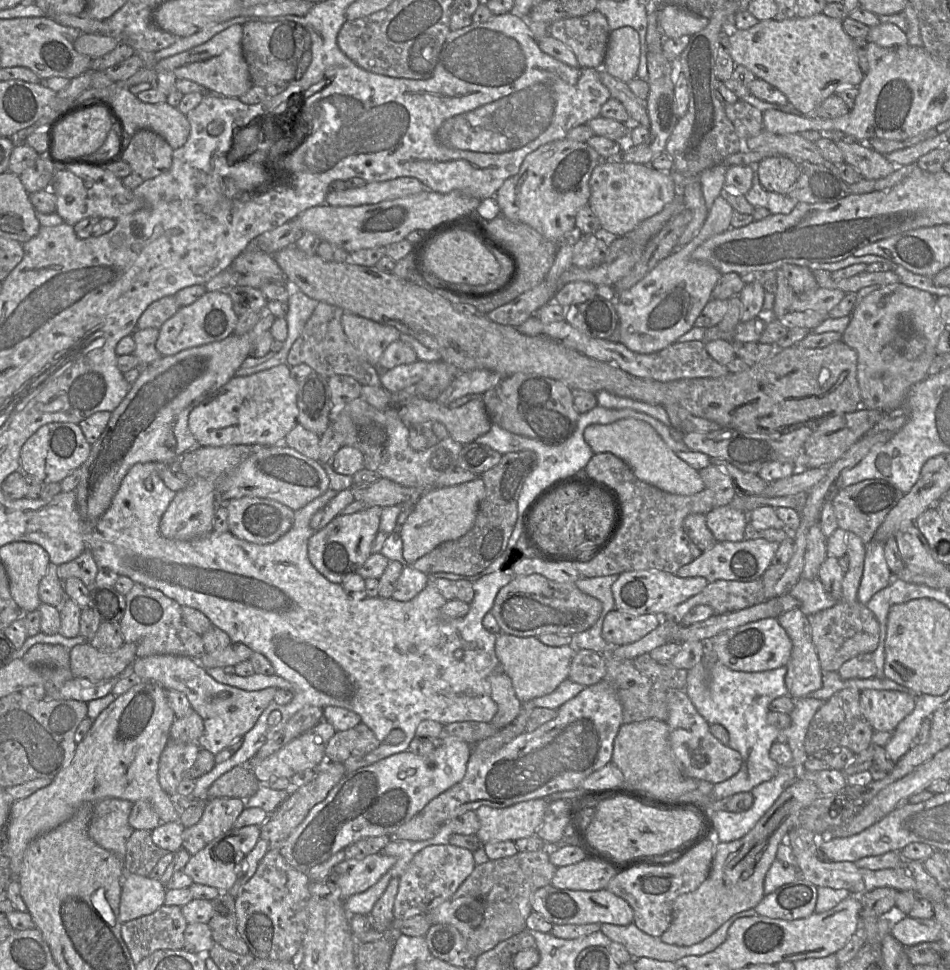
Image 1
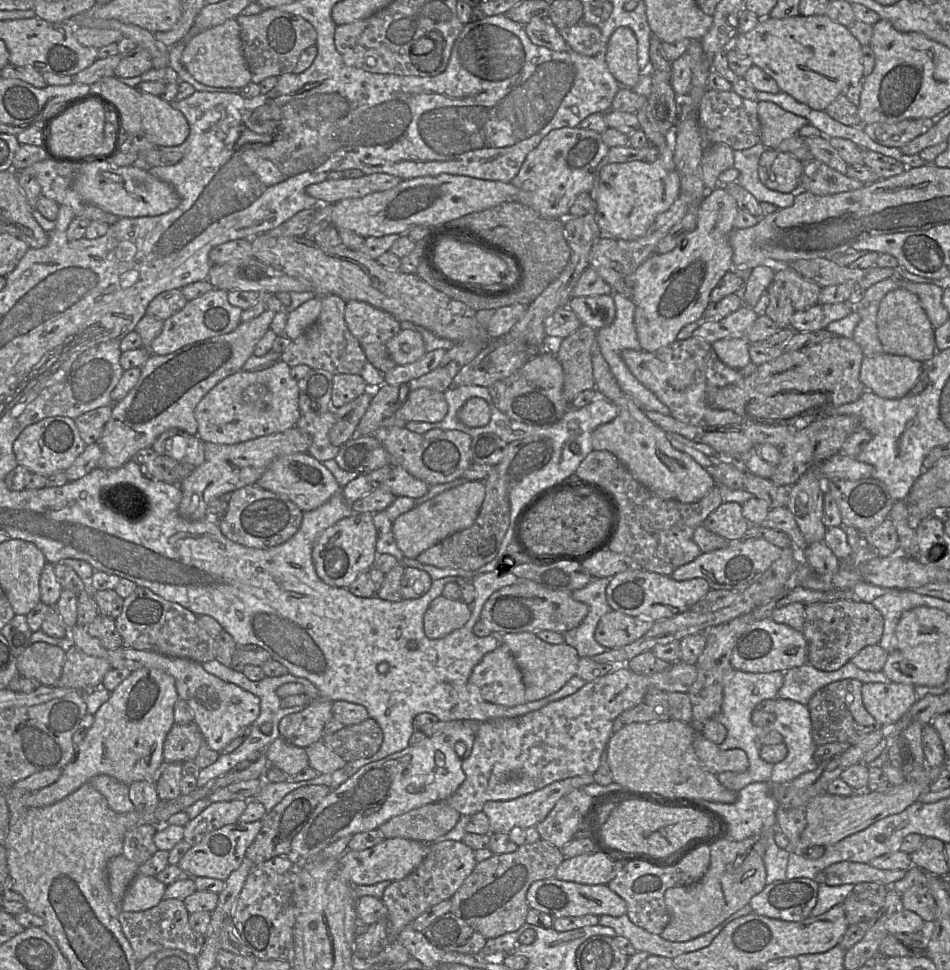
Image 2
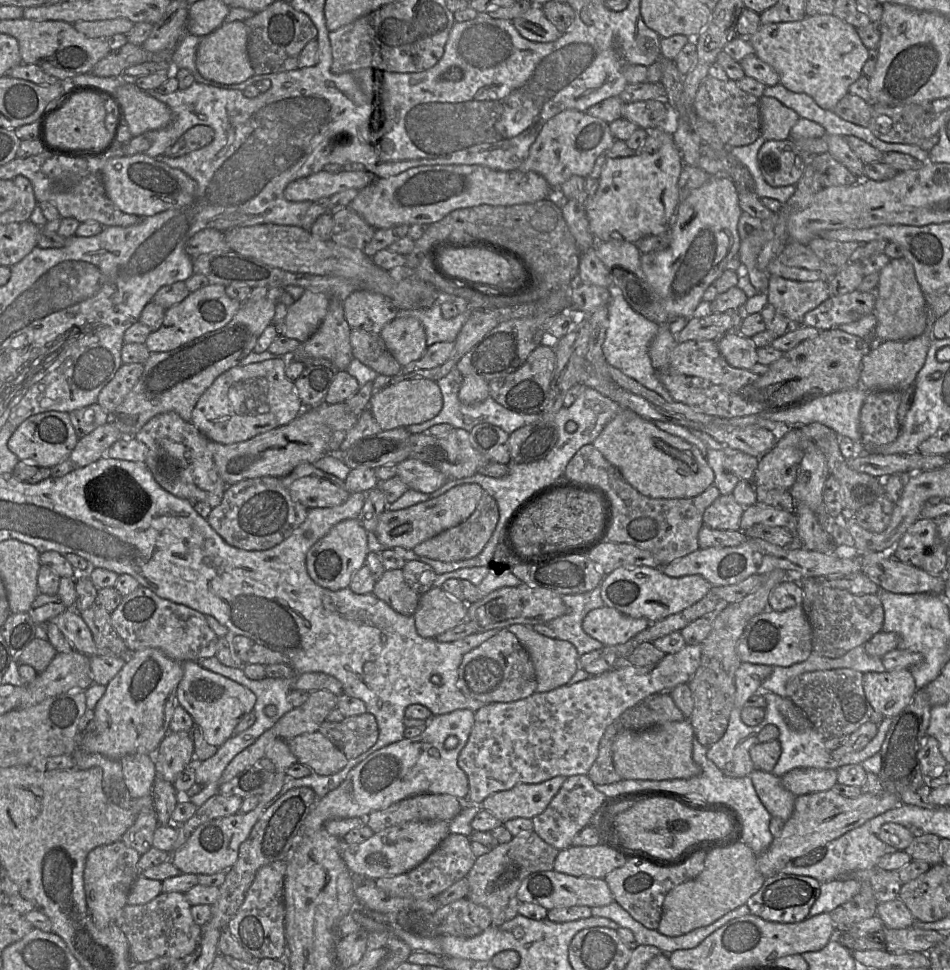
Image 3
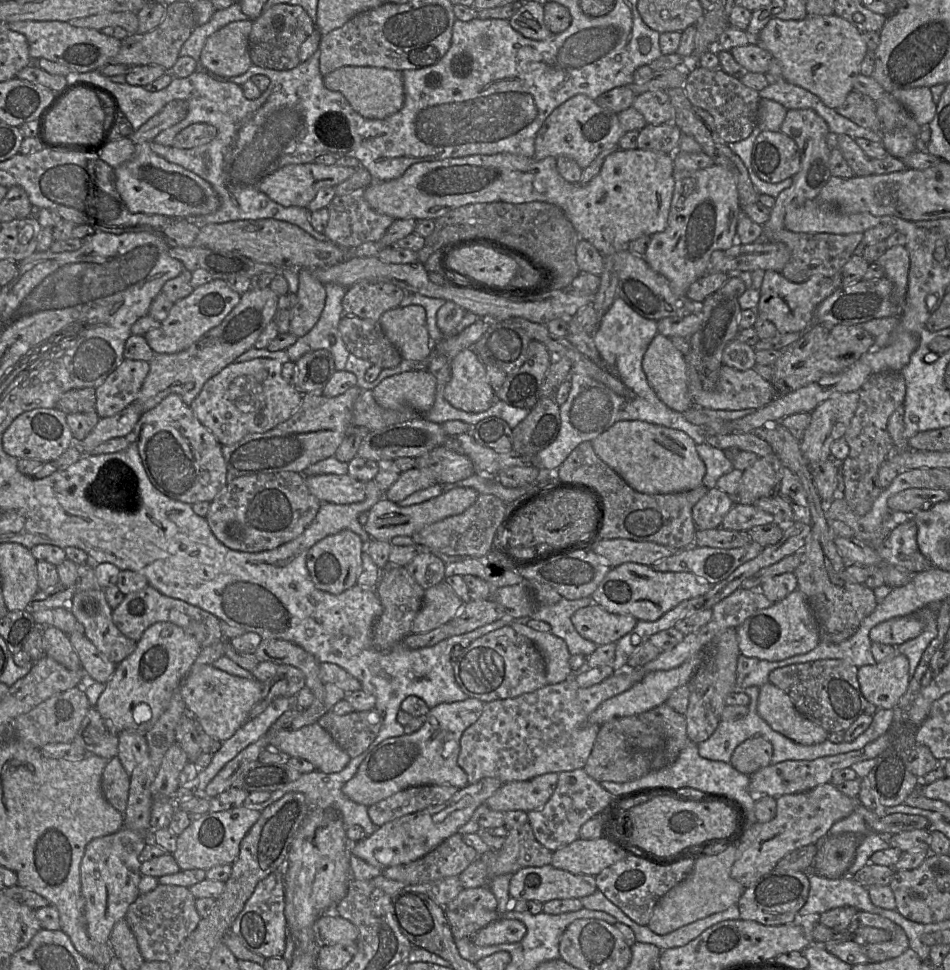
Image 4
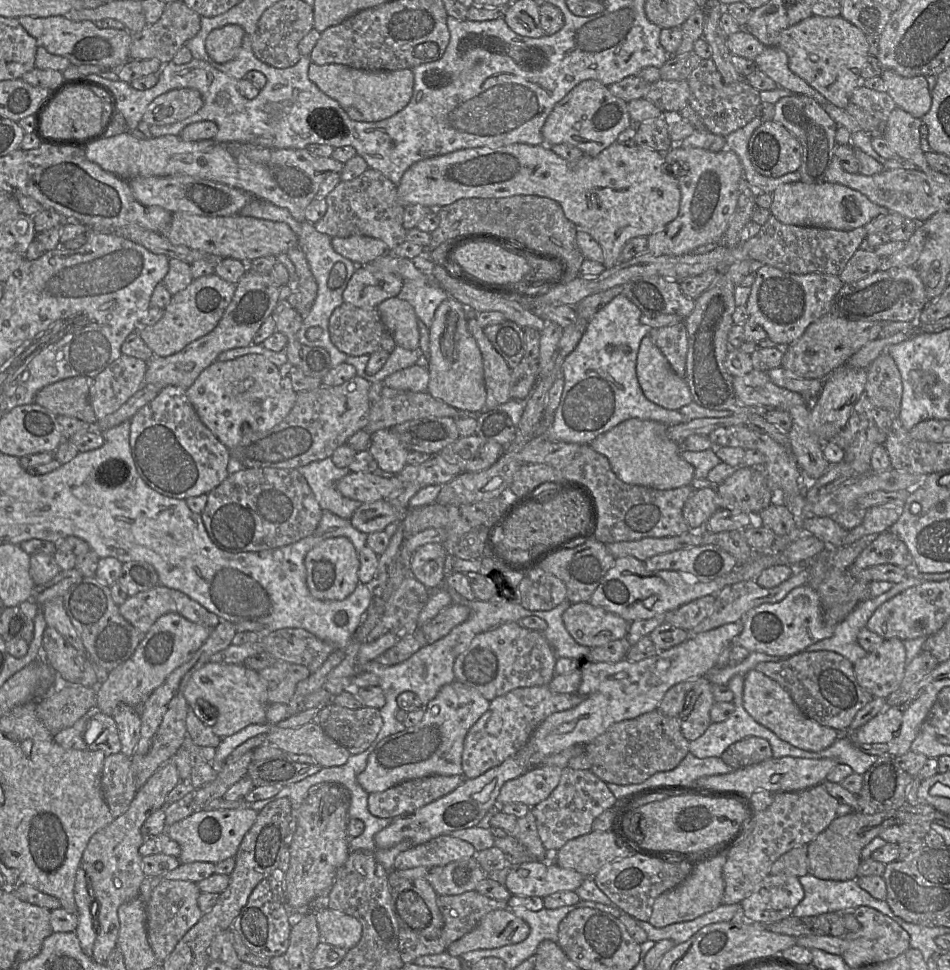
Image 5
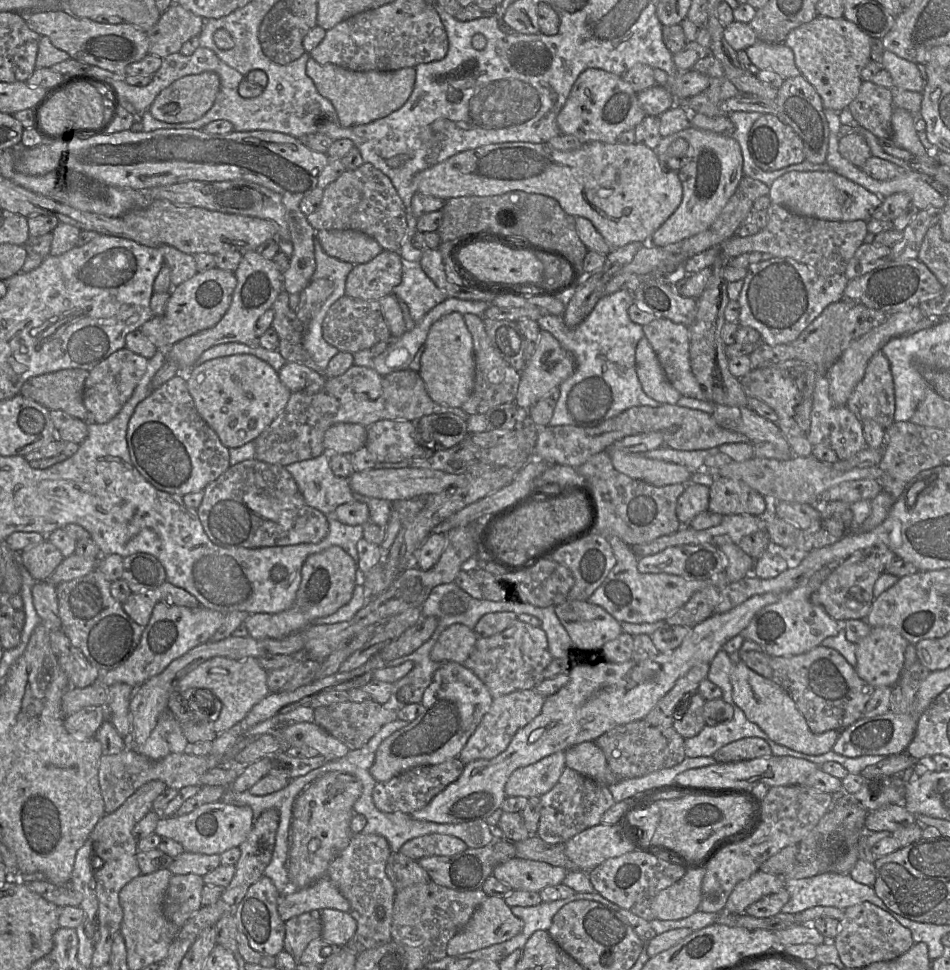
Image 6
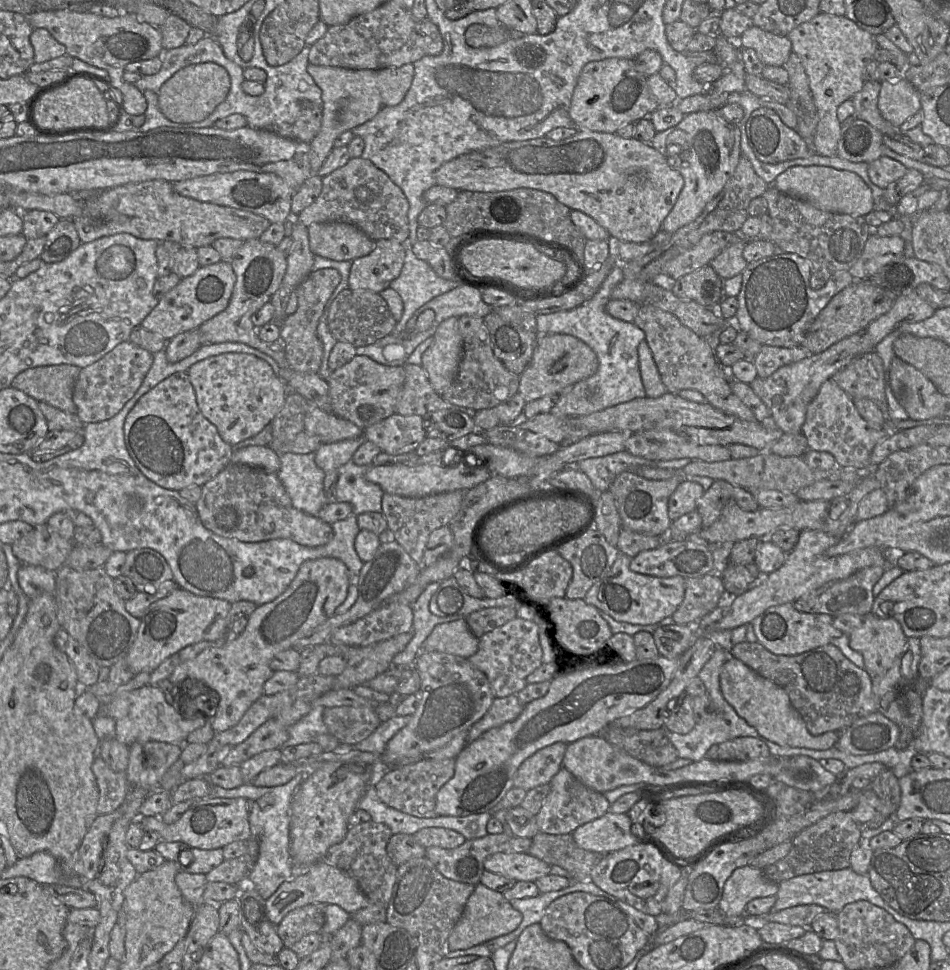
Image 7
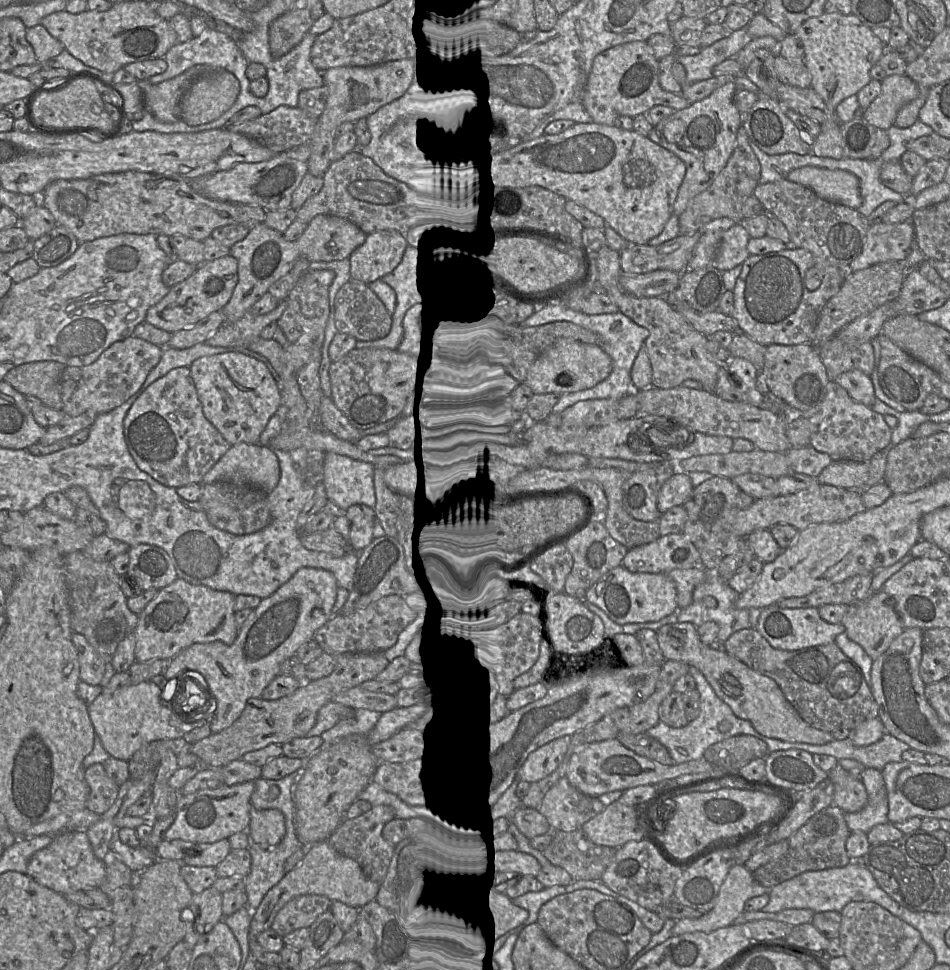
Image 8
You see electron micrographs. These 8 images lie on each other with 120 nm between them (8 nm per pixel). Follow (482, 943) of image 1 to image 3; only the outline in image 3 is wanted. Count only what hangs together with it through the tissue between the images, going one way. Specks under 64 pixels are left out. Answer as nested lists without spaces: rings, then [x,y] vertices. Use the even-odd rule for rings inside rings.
[[[523,831],[503,844],[496,844],[490,851],[476,858],[467,874],[468,898],[473,903],[490,911],[491,926],[500,927],[518,915],[520,901],[517,891],[523,880],[536,872],[554,870],[559,850],[541,839],[534,831]]]

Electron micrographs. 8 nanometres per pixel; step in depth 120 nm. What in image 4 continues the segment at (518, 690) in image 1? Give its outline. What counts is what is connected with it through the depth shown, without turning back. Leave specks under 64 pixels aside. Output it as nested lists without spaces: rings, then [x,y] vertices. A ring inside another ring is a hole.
[[[513,622],[511,627],[531,640],[543,655],[546,665],[547,684],[557,684],[572,676],[569,665],[571,654],[566,642],[551,632],[541,632],[526,624]]]

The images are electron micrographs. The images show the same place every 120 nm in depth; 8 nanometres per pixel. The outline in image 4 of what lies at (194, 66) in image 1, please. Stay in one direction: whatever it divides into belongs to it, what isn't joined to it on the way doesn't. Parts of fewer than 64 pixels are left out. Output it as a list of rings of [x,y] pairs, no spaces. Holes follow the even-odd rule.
[[[253,20],[234,21],[206,40],[200,55],[204,70],[229,78],[245,73],[252,65],[248,38]]]

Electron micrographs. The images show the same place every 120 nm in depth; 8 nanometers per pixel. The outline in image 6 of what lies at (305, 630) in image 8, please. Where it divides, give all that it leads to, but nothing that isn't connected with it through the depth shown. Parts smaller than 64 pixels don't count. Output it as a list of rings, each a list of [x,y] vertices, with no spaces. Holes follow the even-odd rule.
[[[331,546],[319,553],[309,555],[301,569],[301,582],[293,605],[278,613],[254,613],[244,621],[249,636],[254,639],[281,639],[300,632],[313,622],[333,614],[352,598],[360,573],[356,562],[341,547]],[[217,656],[186,674],[178,682],[177,691],[185,699],[190,699],[189,706],[195,705],[196,695],[214,696],[217,708],[216,714],[210,719],[209,727],[218,735],[243,720],[249,711],[270,693],[267,687],[267,674],[268,671],[262,668],[257,658],[234,660]]]

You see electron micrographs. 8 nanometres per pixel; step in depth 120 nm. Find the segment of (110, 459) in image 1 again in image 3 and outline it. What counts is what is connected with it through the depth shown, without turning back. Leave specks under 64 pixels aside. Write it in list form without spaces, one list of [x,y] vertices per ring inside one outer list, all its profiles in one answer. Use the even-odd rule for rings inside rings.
[[[267,298],[254,303],[242,303],[228,324],[201,335],[166,352],[151,353],[143,363],[143,373],[123,402],[111,413],[112,421],[123,437],[136,433],[154,416],[175,412],[191,422],[192,411],[201,395],[214,380],[227,370],[241,364],[249,355],[265,328],[273,323],[275,304]]]

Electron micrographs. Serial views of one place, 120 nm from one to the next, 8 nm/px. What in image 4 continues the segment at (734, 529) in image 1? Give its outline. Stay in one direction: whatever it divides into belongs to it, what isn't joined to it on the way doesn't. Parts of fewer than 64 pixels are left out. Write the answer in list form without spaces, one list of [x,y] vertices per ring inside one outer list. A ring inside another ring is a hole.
[[[713,488],[701,498],[692,509],[693,522],[697,530],[719,528],[724,517],[736,504],[731,497],[719,488]]]

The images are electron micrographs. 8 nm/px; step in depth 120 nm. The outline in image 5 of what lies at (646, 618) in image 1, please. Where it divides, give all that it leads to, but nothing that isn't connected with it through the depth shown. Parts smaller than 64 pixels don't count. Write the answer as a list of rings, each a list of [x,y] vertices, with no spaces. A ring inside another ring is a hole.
[[[589,602],[572,604],[563,613],[562,620],[572,638],[590,649],[626,638],[631,623]]]

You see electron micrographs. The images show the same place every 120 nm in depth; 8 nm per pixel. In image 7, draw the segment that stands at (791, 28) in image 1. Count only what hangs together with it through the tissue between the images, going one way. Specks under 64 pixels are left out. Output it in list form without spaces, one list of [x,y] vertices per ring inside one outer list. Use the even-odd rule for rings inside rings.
[[[819,13],[810,21],[800,24],[787,37],[792,43],[792,52],[801,59],[819,115],[813,153],[833,157],[837,155],[841,133],[837,109],[844,101],[862,90],[865,84],[864,71],[874,60],[877,42],[873,35],[858,27],[846,16],[826,13]]]

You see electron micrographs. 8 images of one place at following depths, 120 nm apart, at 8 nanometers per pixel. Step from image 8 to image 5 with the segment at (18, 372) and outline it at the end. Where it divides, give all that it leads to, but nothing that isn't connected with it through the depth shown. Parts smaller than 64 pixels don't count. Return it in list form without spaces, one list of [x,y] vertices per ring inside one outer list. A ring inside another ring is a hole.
[[[85,376],[66,378],[46,385],[35,395],[34,403],[55,415],[75,417],[96,425],[97,418],[89,402],[89,389],[93,379]]]

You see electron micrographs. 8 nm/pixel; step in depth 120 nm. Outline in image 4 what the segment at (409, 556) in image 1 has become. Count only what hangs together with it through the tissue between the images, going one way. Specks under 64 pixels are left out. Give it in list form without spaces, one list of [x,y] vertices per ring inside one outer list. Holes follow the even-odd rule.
[[[456,487],[425,502],[410,506],[398,506],[397,503],[383,497],[369,509],[364,530],[372,539],[382,541],[390,541],[395,536],[411,536],[427,525],[463,513],[475,503],[478,496],[479,493],[473,488]]]

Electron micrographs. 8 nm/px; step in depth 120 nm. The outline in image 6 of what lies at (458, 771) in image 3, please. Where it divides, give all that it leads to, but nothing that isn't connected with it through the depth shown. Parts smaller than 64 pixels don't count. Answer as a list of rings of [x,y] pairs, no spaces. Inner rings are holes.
[[[441,664],[423,693],[423,712],[381,742],[376,750],[374,764],[370,768],[371,776],[376,782],[386,782],[411,768],[440,764],[458,757],[488,712],[492,701],[493,697],[485,684],[463,664]]]

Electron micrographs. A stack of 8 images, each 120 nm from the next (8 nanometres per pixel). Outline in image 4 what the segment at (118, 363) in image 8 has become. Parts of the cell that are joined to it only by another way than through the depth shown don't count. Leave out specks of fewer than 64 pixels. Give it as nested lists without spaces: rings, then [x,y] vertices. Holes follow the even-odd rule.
[[[126,360],[95,389],[95,410],[100,418],[111,417],[138,397],[138,393],[149,372],[149,363]]]

